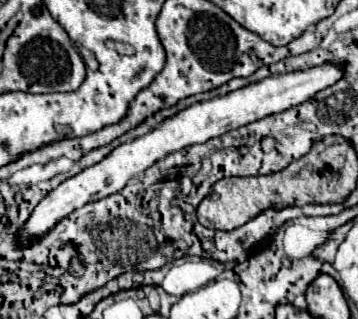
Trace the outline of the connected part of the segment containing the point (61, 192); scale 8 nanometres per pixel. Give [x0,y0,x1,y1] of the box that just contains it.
[20,64,342,242]

